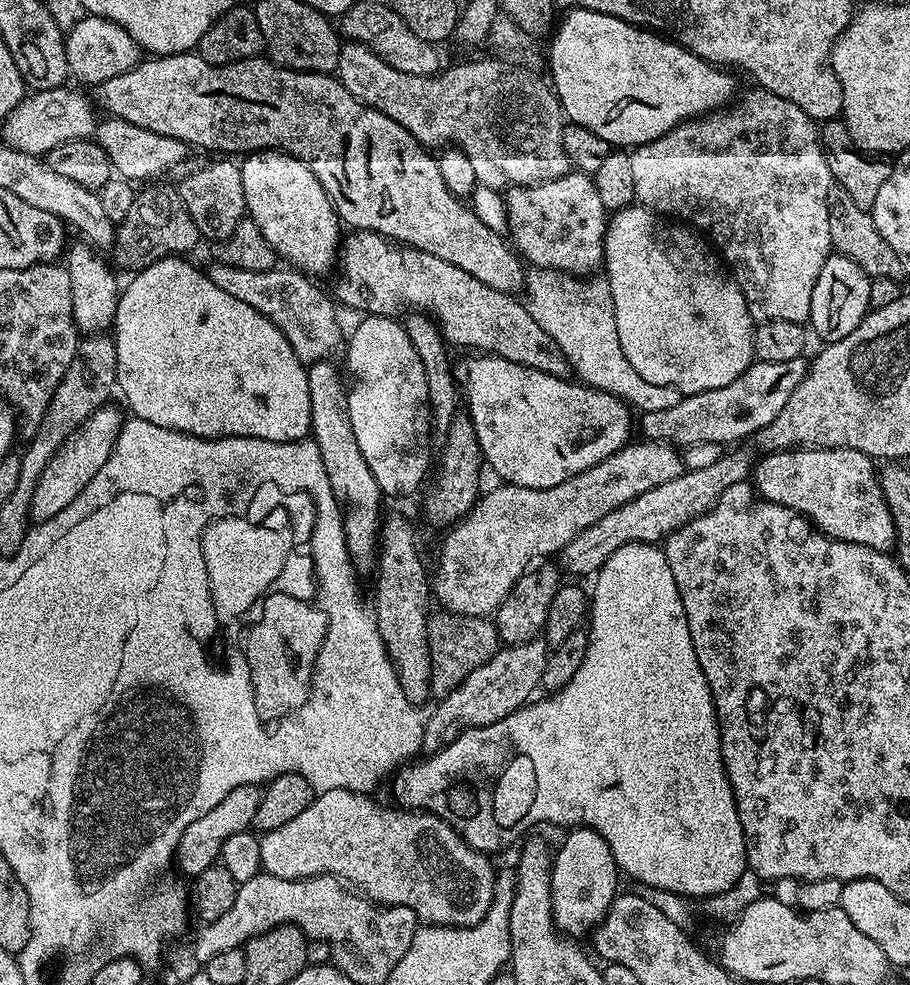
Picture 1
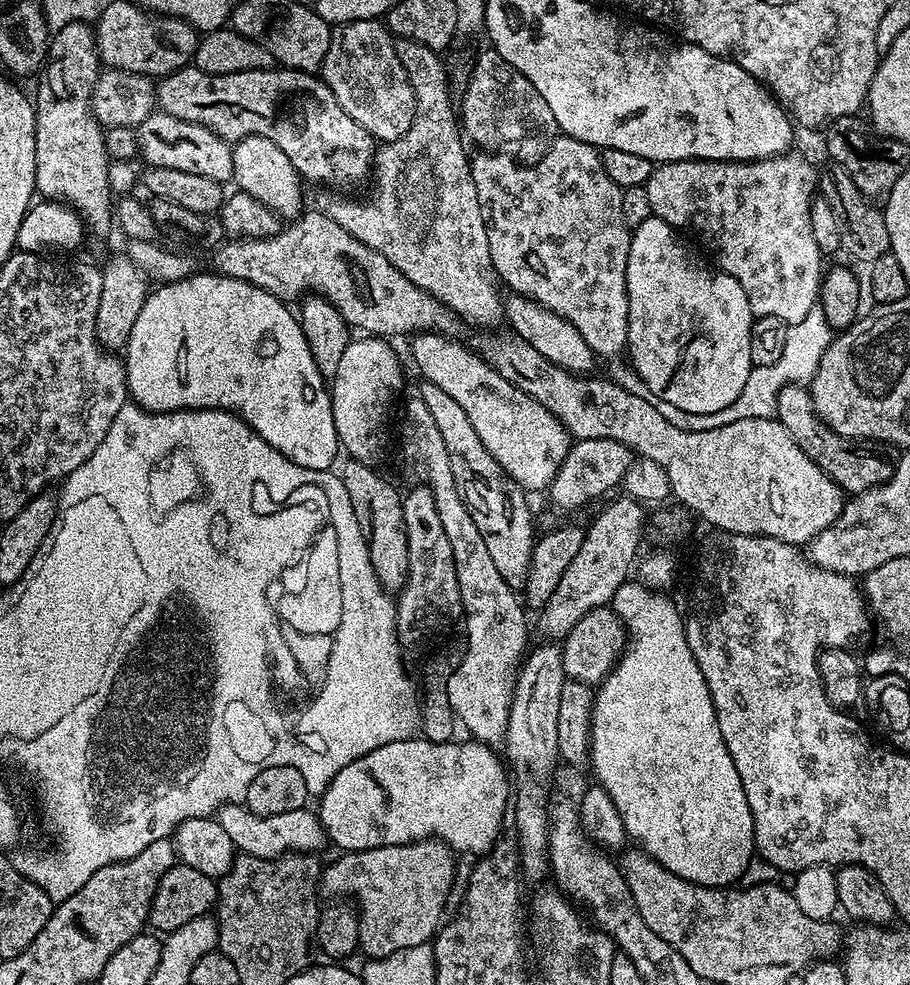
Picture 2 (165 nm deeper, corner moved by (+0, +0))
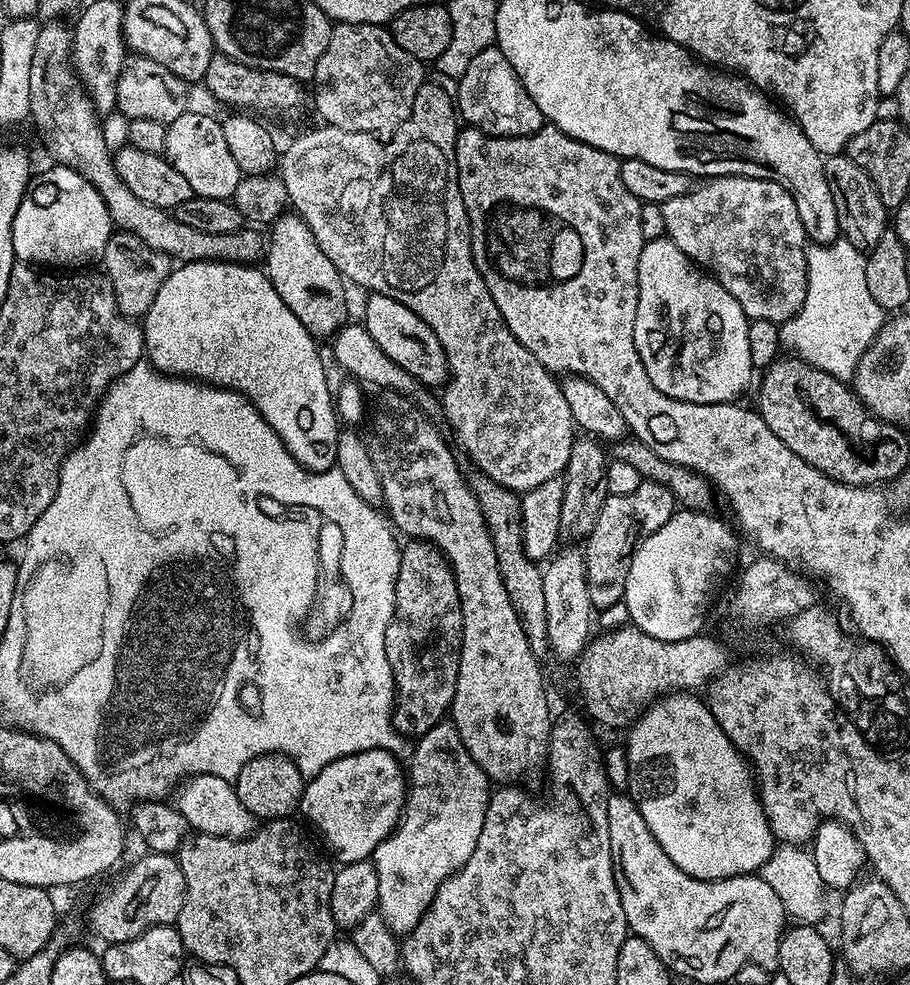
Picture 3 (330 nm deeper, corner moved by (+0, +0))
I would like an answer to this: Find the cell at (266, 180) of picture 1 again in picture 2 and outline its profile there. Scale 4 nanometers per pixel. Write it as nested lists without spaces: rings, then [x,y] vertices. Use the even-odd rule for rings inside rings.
[[[247,136],[232,144],[232,157],[234,158],[234,170],[232,180],[239,191],[250,194],[250,198],[256,198],[262,202],[281,221],[291,222],[301,215],[304,204],[304,188],[302,177],[296,171],[294,162],[270,142],[270,138],[261,136]]]

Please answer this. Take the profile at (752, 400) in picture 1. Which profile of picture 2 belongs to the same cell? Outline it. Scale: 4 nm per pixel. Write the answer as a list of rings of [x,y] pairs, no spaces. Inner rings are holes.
[[[604,438],[576,440],[569,447],[566,458],[552,479],[551,486],[546,490],[546,496],[552,499],[556,508],[564,512],[572,512],[582,504],[588,504],[599,496],[607,497],[611,488],[619,489],[624,482],[626,470],[630,470],[634,453],[622,442],[614,442]]]

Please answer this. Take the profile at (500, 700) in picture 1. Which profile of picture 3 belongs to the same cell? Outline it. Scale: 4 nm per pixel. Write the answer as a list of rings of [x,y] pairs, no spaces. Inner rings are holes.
[[[641,479],[638,490],[606,498],[598,514],[598,522],[594,522],[594,530],[590,530],[582,544],[593,609],[601,610],[623,601],[626,574],[630,574],[632,553],[640,543],[642,533],[647,534],[666,526],[677,508],[675,494],[656,480]]]

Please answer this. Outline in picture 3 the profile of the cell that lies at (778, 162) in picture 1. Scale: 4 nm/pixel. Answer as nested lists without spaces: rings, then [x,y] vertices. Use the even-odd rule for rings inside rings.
[[[714,176],[697,183],[686,194],[670,198],[670,202],[661,204],[660,209],[668,239],[726,291],[734,294],[734,302],[742,306],[749,321],[765,320],[782,325],[802,306],[808,285],[808,248],[802,218],[798,218],[798,206],[794,206],[794,198],[790,198],[781,184],[762,178]]]

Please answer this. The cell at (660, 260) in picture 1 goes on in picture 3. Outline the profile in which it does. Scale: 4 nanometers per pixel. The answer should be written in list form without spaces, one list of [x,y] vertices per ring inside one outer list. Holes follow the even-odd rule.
[[[667,235],[660,236],[656,240],[644,241],[642,258],[638,258],[638,314],[634,318],[634,346],[638,350],[638,358],[642,358],[642,366],[646,366],[646,374],[650,374],[650,382],[654,382],[654,386],[658,386],[662,394],[675,400],[695,404],[726,404],[739,401],[740,395],[747,390],[748,383],[754,375],[750,362],[749,323],[748,315],[742,310],[742,306],[734,302],[734,294],[726,291],[713,276],[701,270],[686,254],[682,254],[682,250],[678,250],[678,246],[674,246],[674,242],[668,239]]]

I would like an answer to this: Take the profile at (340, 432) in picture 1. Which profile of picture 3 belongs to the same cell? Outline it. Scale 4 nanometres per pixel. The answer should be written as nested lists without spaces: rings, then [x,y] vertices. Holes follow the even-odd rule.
[[[285,214],[270,225],[266,236],[266,271],[268,280],[278,290],[282,302],[290,306],[290,311],[302,326],[317,341],[324,342],[335,336],[337,330],[344,327],[348,316],[348,296],[344,293],[346,281],[340,271],[326,258],[318,246],[310,226],[301,216]]]

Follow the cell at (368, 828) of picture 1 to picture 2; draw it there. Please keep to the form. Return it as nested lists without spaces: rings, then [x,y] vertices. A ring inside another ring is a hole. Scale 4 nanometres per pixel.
[[[243,803],[224,804],[214,814],[215,820],[230,834],[230,842],[246,856],[258,858],[274,858],[287,852],[319,853],[320,847],[326,844],[324,827],[320,824],[320,817],[315,811],[308,812],[307,807],[290,810],[290,814],[270,814],[259,816]]]

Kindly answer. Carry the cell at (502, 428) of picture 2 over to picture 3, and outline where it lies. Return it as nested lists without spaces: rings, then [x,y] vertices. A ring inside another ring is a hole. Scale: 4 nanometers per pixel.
[[[373,292],[367,298],[362,323],[370,338],[382,346],[386,358],[398,362],[402,370],[421,380],[429,389],[436,390],[447,384],[448,359],[442,350],[442,342],[438,342],[438,334],[434,334],[434,330],[430,330],[430,326],[426,326],[426,322],[422,322],[414,310],[410,310],[410,306],[402,306],[402,302],[381,292]]]

